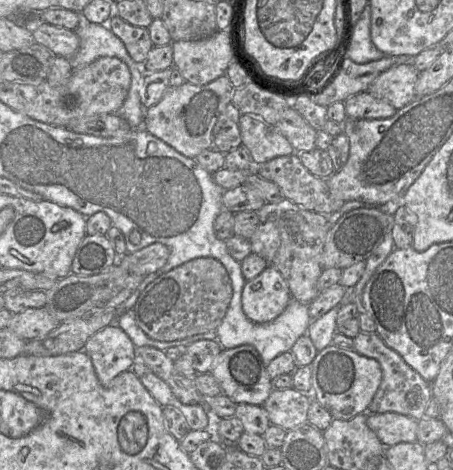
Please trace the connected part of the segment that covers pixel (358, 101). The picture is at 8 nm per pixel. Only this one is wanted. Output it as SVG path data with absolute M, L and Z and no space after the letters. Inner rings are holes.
M368 91L350 97L344 105L347 116L356 119L386 119L397 111L389 102Z

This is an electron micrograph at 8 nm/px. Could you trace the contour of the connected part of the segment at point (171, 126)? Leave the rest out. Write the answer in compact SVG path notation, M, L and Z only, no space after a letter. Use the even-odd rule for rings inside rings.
M226 74L203 86L184 82L179 87L169 87L156 105L145 109L142 128L185 157L195 159L202 151L213 148L214 126L232 101L234 90Z

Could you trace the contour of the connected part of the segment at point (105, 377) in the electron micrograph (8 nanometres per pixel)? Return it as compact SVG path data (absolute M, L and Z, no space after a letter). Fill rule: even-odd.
M111 324L91 336L84 351L103 386L108 386L118 375L131 370L136 361L136 347L117 324Z

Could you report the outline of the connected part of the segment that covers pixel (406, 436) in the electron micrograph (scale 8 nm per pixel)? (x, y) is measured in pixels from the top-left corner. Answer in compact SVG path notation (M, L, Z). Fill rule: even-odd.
M395 412L367 415L367 425L385 447L402 442L416 442L418 420Z

